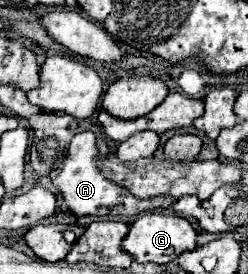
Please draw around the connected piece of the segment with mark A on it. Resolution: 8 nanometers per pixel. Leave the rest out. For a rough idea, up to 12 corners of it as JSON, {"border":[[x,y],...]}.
{"border":[[78,133],[52,183],[76,215],[134,217],[170,195],[136,199],[96,167],[96,137]]}

